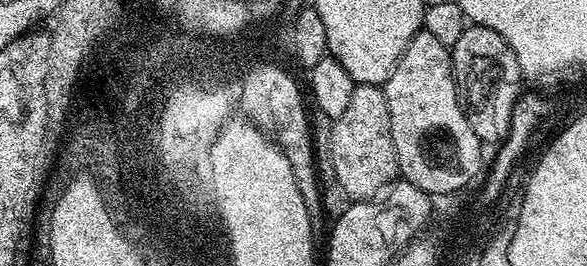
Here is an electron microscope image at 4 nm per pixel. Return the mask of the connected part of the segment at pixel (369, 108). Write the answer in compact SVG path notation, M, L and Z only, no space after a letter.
M356 84L349 107L330 127L331 168L344 194L351 196L347 198L352 201L378 197L399 176L399 163L389 126L389 102L382 87L378 84Z

